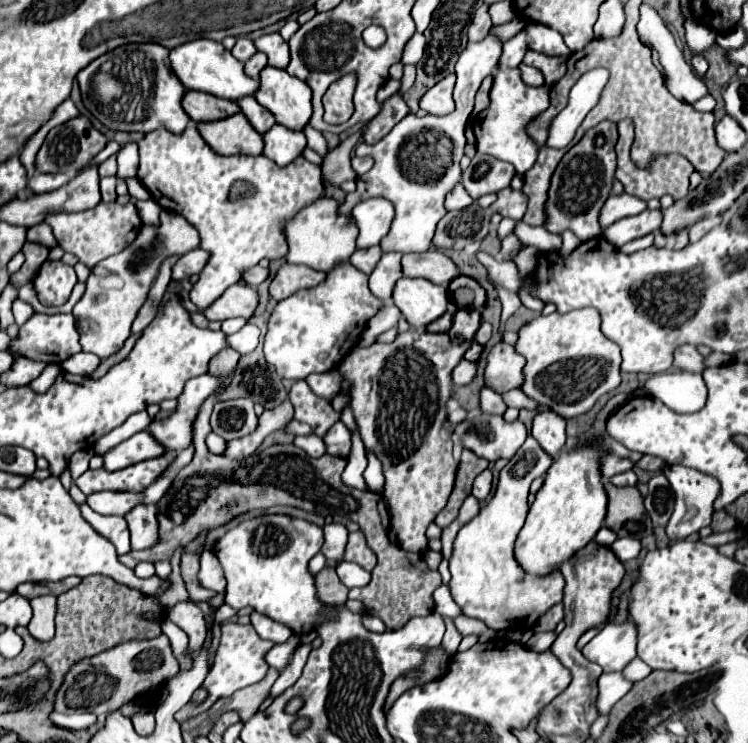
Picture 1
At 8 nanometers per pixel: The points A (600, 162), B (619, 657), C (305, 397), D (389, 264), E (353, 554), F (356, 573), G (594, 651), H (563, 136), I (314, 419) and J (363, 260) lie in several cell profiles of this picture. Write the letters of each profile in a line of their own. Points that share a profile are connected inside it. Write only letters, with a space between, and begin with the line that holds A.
A
B G
C I
D
E
F
H
J

